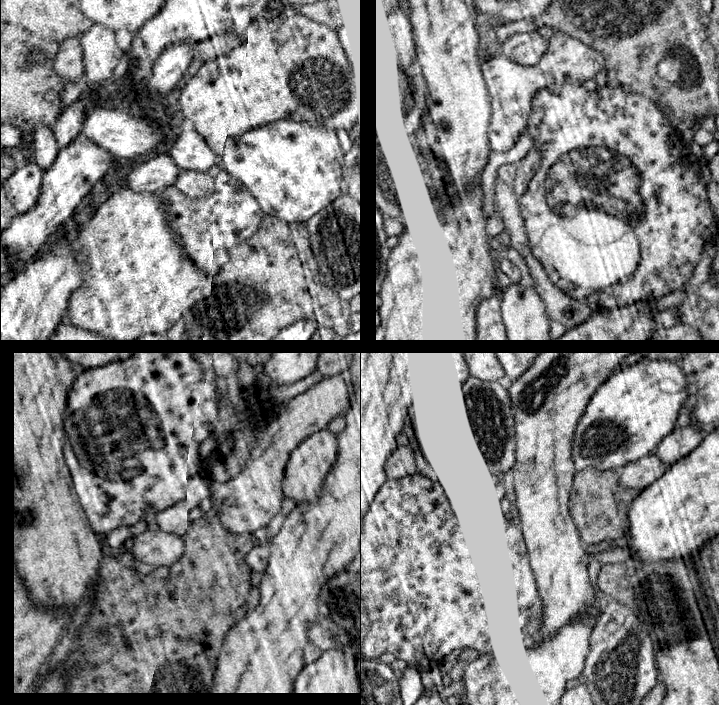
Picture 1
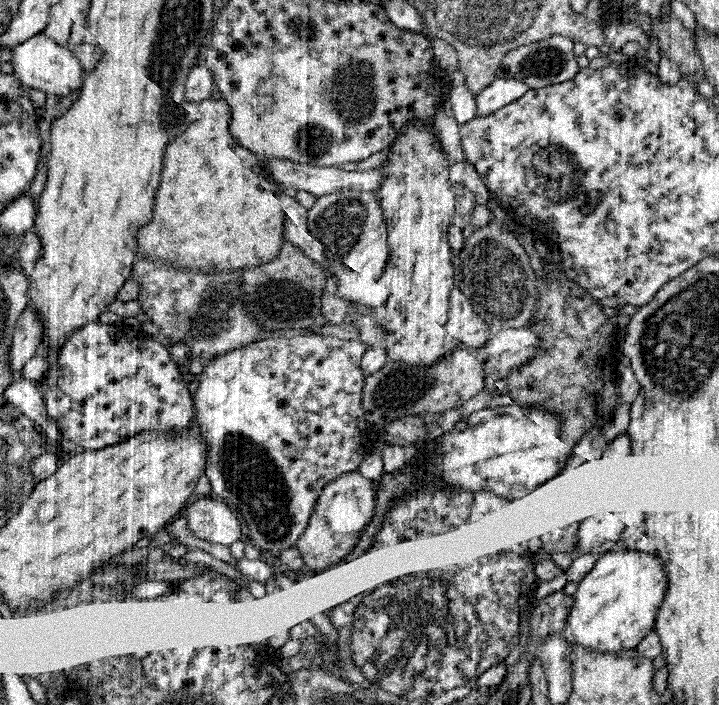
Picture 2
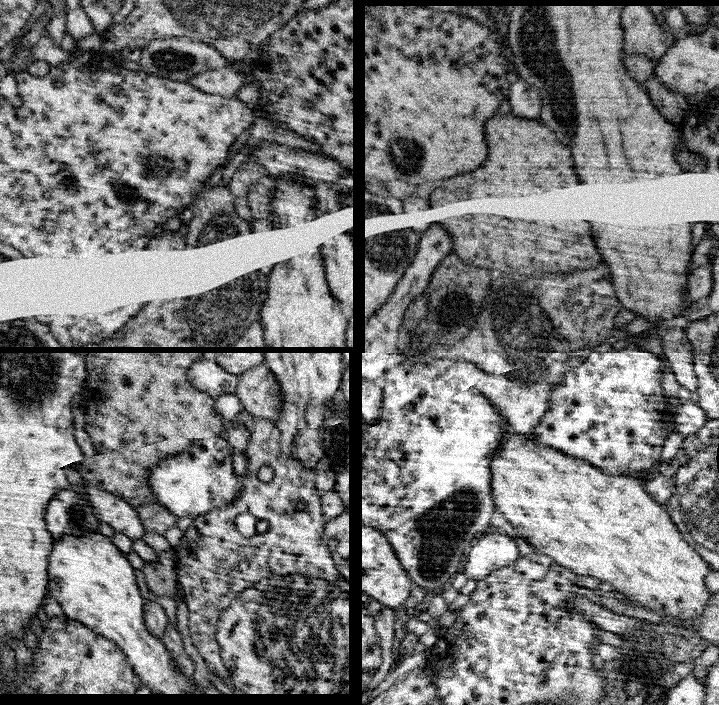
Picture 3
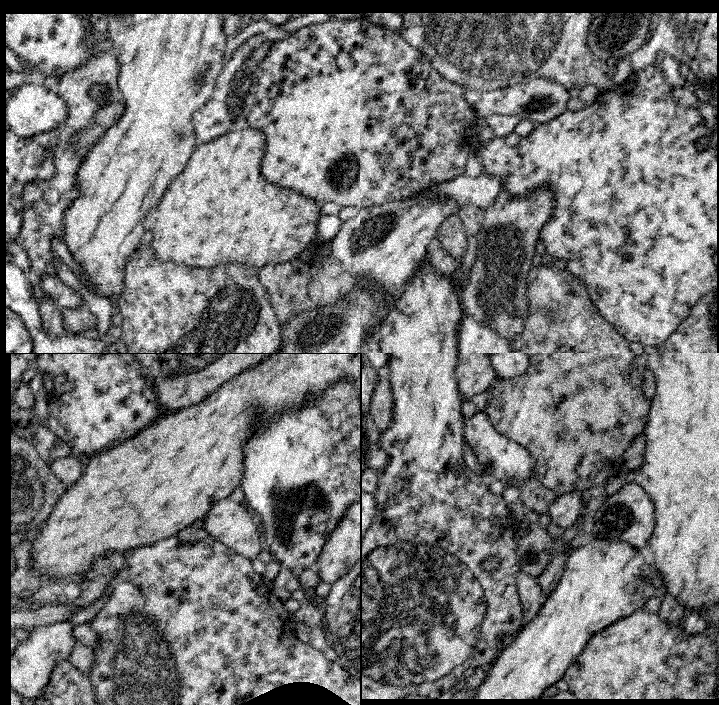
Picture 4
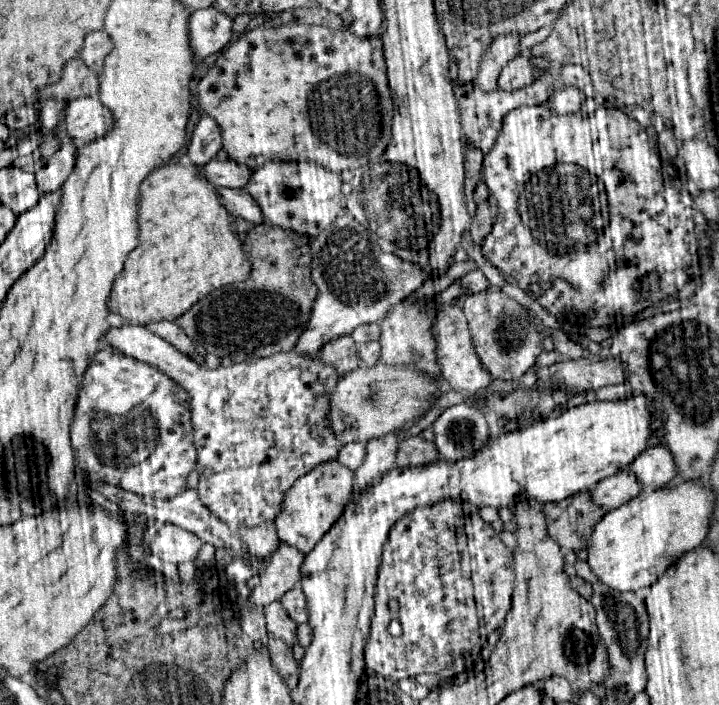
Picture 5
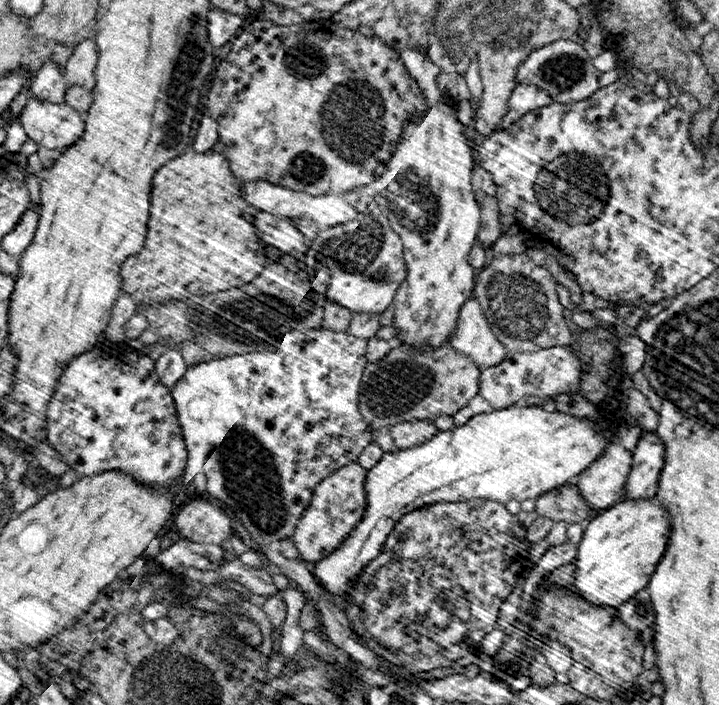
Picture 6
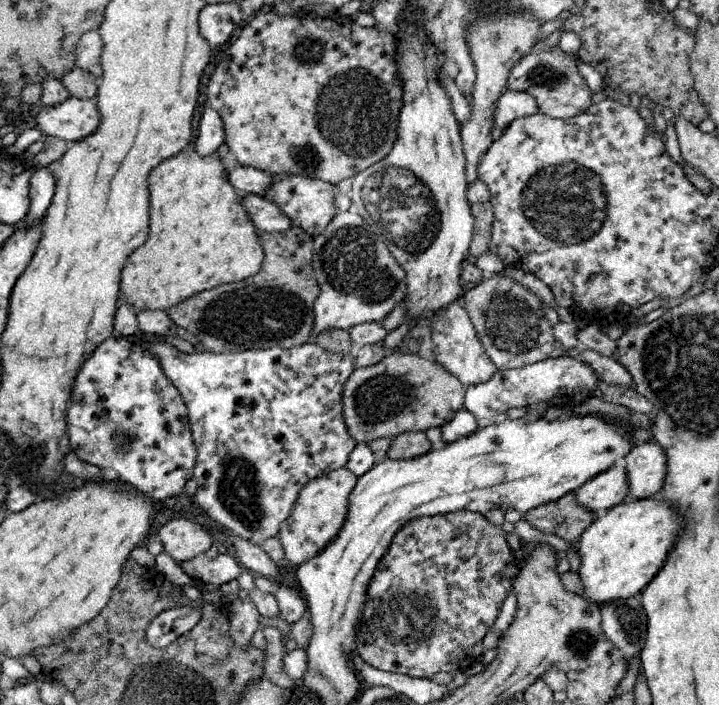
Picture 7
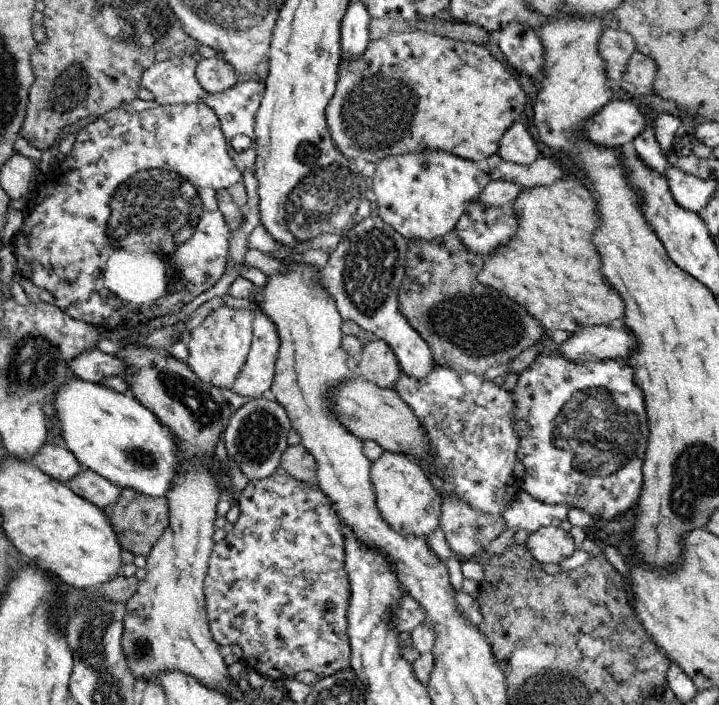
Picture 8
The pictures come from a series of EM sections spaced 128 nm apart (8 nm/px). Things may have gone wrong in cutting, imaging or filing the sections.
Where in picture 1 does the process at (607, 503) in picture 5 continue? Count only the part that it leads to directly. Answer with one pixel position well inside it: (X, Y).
(643, 473)

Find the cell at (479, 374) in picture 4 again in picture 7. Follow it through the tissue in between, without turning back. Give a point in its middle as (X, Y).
(404, 393)

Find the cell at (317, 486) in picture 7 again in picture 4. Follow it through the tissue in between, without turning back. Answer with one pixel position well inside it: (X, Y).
(355, 535)

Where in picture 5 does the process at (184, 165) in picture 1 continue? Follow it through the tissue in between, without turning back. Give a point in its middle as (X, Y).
(206, 143)

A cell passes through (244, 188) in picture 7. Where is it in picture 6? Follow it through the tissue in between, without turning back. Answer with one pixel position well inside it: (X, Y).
(328, 210)

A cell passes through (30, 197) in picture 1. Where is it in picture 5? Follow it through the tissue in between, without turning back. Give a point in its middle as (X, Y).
(21, 191)

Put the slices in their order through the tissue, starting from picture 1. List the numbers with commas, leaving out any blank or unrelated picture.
1, 8, 5, 7, 6, 2, 3, 4

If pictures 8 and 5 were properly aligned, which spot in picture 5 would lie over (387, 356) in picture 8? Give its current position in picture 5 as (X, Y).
(331, 356)

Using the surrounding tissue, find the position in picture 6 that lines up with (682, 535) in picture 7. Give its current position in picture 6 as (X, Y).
(689, 525)

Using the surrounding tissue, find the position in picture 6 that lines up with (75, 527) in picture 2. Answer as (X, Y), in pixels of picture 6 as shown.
(65, 553)

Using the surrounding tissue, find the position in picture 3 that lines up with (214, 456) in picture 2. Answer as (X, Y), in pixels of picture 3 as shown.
(499, 492)

